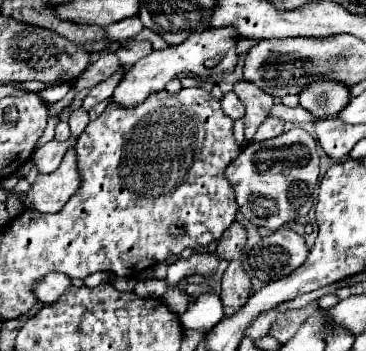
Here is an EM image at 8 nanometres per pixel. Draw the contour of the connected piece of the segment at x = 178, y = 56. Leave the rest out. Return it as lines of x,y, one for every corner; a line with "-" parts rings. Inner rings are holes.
208,27
202,33
190,33
190,37
186,37
180,45
162,49
162,51
152,51
150,55
146,55
144,59
140,59
134,67
130,67
122,79
122,83
116,87
112,101
118,101
118,105
136,105
140,101
144,101
148,95
158,93
164,89
164,85
172,79
182,79
182,77
200,77
206,81
214,81
220,83
226,75
230,75
238,63
238,51
236,51
236,43
238,43
238,31
234,27
218,27
212,29
-
218,53
226,53
222,63
216,65
214,69
206,69
204,61
216,57

